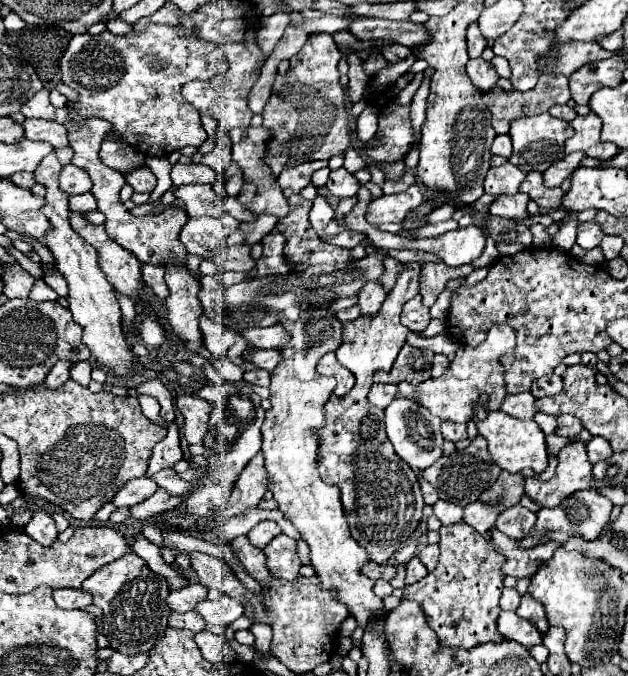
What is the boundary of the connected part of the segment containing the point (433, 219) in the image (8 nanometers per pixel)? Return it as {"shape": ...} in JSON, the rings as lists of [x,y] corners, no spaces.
{"shape":[[[445,203],[441,207],[434,209],[431,213],[427,215],[425,220],[428,224],[435,224],[438,222],[443,222],[451,219],[453,213],[457,209],[464,209],[459,206],[454,206],[451,203]]]}

